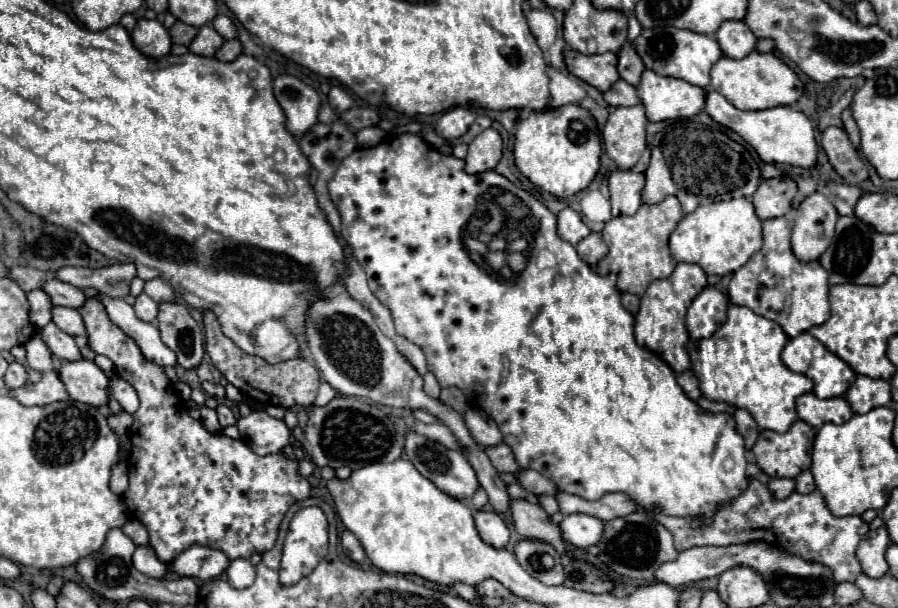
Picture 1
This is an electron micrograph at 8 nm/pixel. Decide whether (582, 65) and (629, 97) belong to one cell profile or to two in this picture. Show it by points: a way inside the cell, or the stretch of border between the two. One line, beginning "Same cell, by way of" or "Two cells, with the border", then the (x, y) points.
Two cells, with the border (603, 93), (607, 92), (607, 90), (610, 90), (620, 79)

